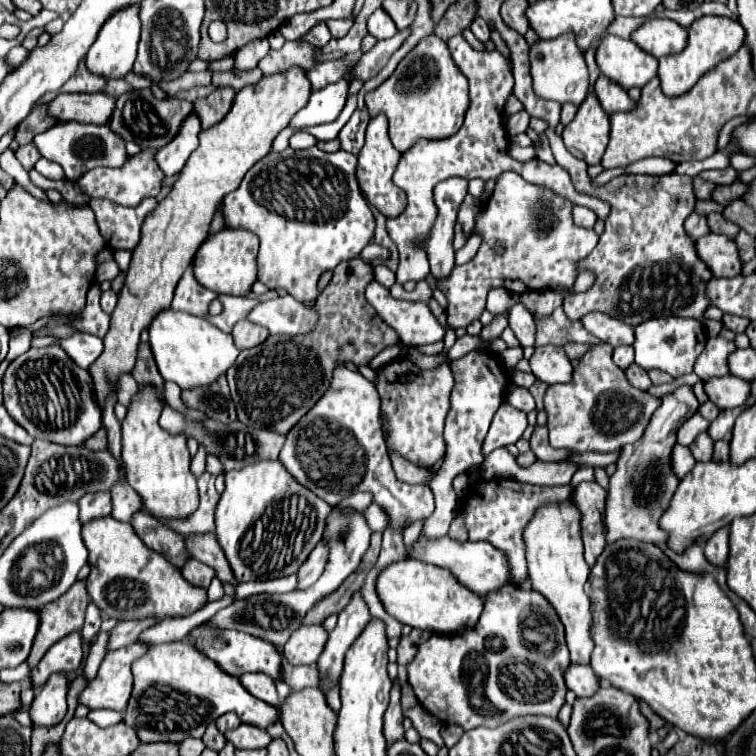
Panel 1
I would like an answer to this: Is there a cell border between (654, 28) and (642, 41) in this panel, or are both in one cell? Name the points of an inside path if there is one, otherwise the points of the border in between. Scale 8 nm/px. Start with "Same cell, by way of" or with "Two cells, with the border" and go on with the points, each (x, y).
Same cell, by way of (647, 35)

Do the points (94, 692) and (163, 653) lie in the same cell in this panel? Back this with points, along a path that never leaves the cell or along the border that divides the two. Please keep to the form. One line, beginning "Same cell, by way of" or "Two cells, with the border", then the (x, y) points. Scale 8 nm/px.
Two cells, with the border (124, 713), (126, 711), (133, 690), (132, 664), (138, 658), (141, 658), (145, 654), (145, 651), (149, 650), (150, 646)

